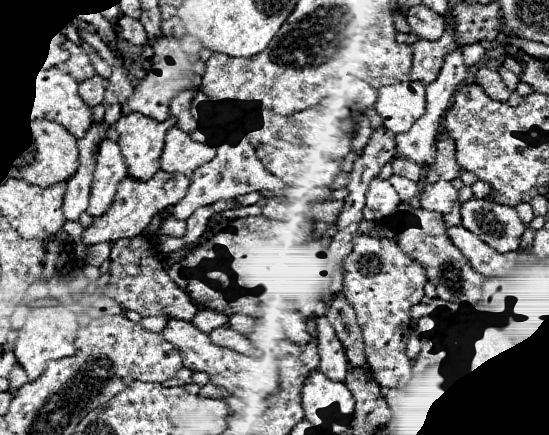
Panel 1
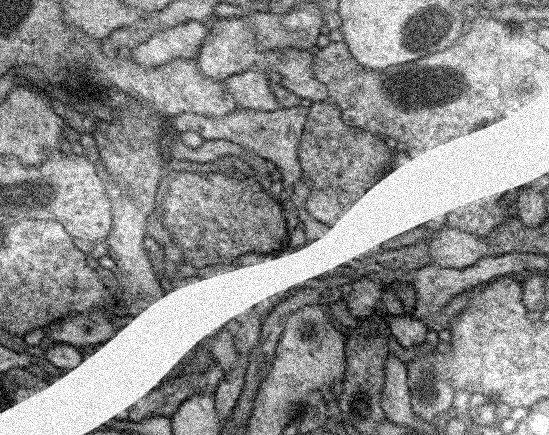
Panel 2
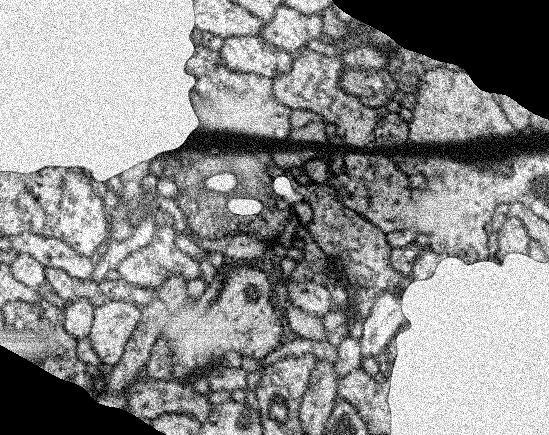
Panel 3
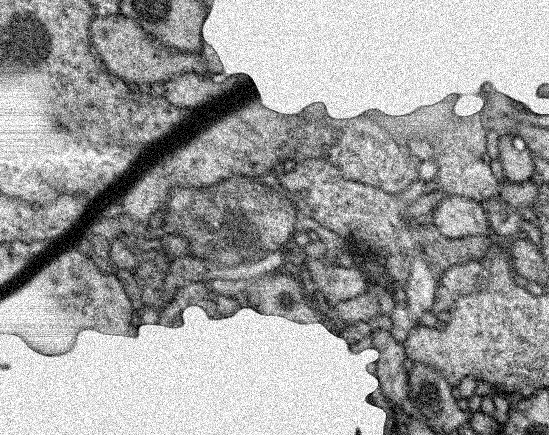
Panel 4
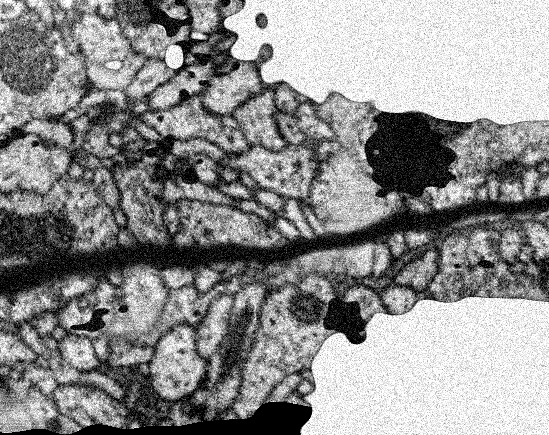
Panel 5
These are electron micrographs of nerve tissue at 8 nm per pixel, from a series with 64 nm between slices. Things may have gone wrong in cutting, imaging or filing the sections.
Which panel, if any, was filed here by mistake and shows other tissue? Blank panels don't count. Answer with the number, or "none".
none

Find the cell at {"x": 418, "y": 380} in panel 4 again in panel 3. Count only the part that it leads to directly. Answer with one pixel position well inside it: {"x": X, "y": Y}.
{"x": 346, "y": 434}

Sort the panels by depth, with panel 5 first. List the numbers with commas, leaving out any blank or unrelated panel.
5, 1, 2, 3, 4

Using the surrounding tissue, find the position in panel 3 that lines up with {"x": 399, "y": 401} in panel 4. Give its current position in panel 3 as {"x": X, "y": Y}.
{"x": 313, "y": 431}

